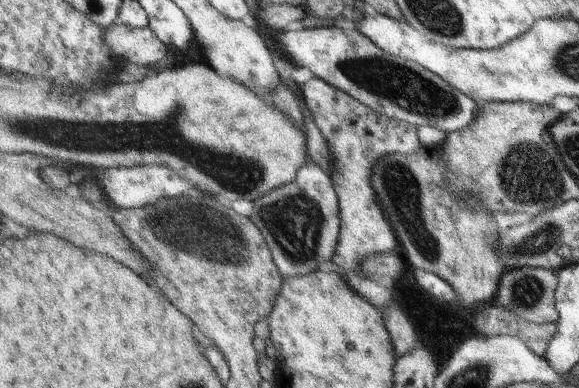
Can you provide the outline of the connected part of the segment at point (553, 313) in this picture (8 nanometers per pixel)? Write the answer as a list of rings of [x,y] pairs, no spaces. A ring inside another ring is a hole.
[[[520,267],[506,269],[499,278],[496,301],[510,309],[521,319],[533,323],[556,322],[559,314],[555,307],[555,290],[558,285],[558,277],[544,267]]]

